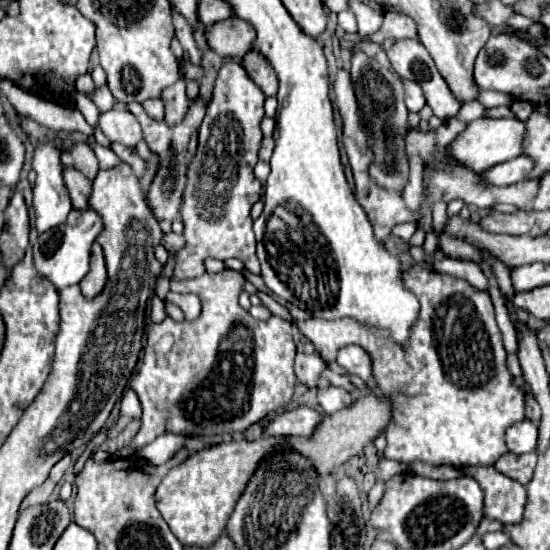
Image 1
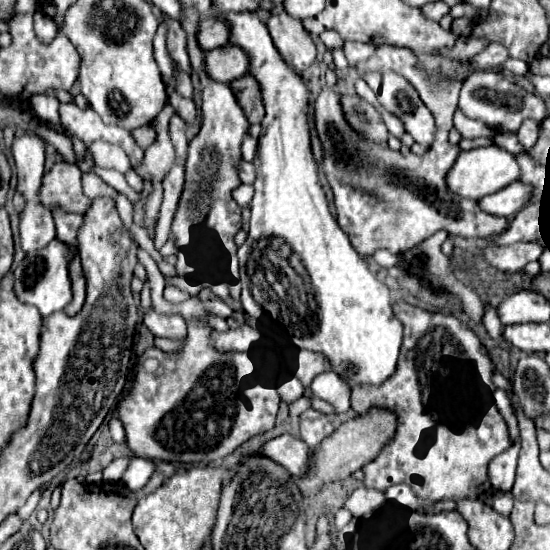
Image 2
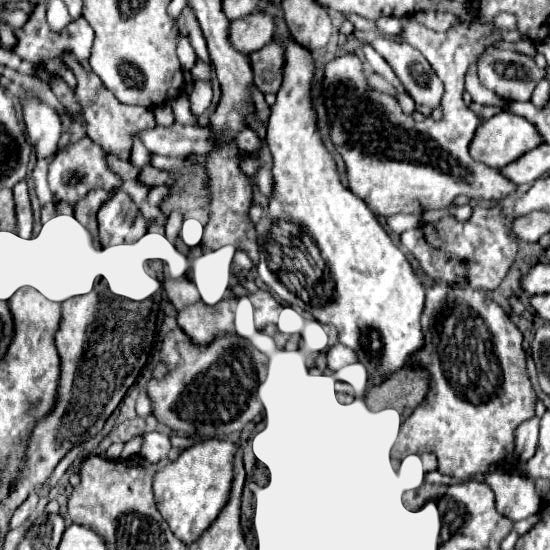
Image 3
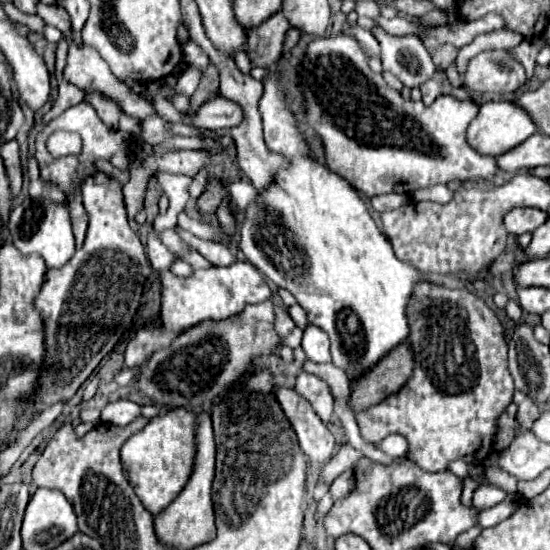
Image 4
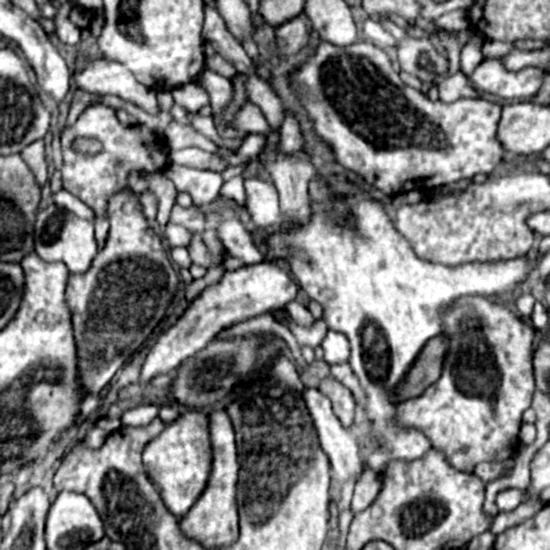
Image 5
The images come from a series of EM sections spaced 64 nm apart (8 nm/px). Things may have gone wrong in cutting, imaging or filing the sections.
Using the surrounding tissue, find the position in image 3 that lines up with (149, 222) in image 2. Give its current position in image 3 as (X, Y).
(166, 196)

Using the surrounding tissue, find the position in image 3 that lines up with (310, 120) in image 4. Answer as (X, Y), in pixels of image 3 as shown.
(321, 140)

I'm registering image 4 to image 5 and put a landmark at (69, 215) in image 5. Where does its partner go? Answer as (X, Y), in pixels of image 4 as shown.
(48, 212)

